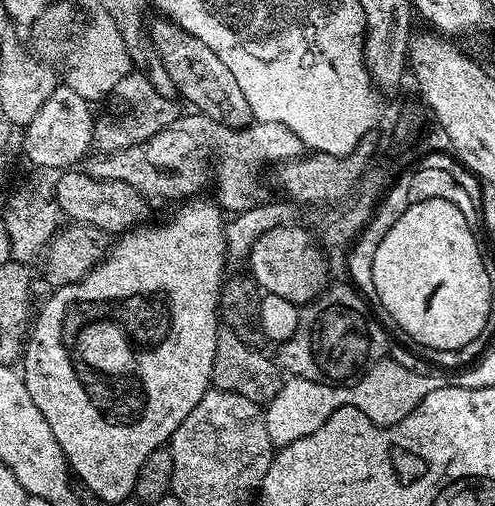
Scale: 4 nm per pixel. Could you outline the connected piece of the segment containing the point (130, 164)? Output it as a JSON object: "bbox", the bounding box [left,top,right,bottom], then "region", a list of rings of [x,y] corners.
{"bbox":[85,112,303,215],"region":[[[189,112],[179,114],[176,121],[160,129],[159,133],[153,134],[148,141],[140,145],[130,146],[128,149],[118,150],[114,154],[97,154],[91,156],[85,164],[86,173],[94,179],[122,181],[130,185],[144,197],[152,199],[174,199],[173,201],[184,201],[196,194],[204,185],[204,169],[208,163],[209,155],[214,159],[214,173],[216,175],[215,200],[225,212],[235,215],[247,211],[257,204],[258,197],[258,167],[266,163],[281,163],[299,158],[303,152],[303,146],[299,138],[286,125],[280,122],[256,121],[247,128],[232,128],[213,121],[206,114]]]}

